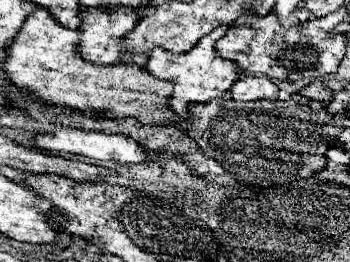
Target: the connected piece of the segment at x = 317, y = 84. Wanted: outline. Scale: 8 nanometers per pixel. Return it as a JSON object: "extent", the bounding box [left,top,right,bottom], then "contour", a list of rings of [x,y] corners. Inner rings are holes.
{"extent":[299,80,333,103],"contour":[[[320,80],[312,81],[307,87],[303,87],[299,93],[301,93],[303,97],[307,97],[307,99],[325,103],[329,102],[331,100],[331,95],[333,95],[333,91],[327,89],[327,87],[323,87],[323,83]]]}

